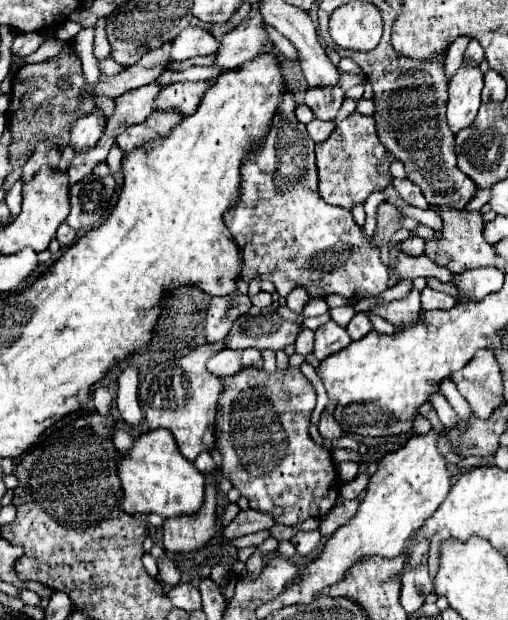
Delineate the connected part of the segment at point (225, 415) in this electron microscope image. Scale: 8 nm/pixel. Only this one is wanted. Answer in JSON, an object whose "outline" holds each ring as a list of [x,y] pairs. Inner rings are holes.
{"outline":[[[252,365],[244,367],[236,375],[222,379],[222,395],[218,401],[218,413],[214,421],[216,449],[222,453],[222,473],[230,483],[248,499],[250,509],[270,513],[282,525],[296,525],[308,517],[322,519],[336,503],[340,493],[338,473],[332,465],[330,453],[318,447],[310,433],[310,413],[316,407],[316,391],[312,383],[300,373],[300,369],[276,369],[268,373]]]}

